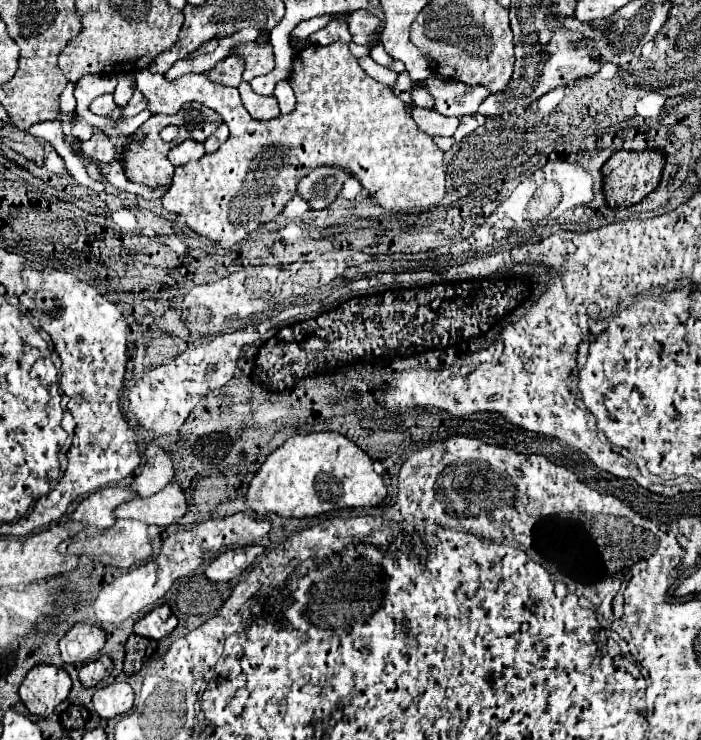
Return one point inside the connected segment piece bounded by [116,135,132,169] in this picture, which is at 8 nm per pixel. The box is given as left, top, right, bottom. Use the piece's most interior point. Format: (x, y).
(124, 143)

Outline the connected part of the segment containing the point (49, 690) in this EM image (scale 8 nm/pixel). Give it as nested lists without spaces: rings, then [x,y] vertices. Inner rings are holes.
[[[40,663],[20,685],[20,699],[34,715],[50,715],[56,705],[60,705],[72,689],[70,675],[56,665]]]

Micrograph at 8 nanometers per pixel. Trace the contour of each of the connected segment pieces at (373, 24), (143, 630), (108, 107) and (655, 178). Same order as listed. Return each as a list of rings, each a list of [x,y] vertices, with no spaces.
[[[354,11],[348,17],[350,35],[352,35],[352,41],[356,41],[356,45],[368,45],[378,25],[380,25],[380,19],[368,11]]]
[[[160,605],[156,609],[152,609],[148,615],[144,615],[136,625],[134,625],[134,633],[140,637],[150,637],[150,639],[162,639],[166,635],[170,635],[176,627],[176,617],[172,613],[172,609],[168,605]]]
[[[100,95],[100,97],[96,97],[96,99],[90,103],[90,111],[96,113],[96,115],[108,115],[114,107],[116,107],[116,105],[114,105],[112,95]]]
[[[616,151],[602,167],[602,191],[608,207],[632,207],[650,195],[658,183],[664,167],[664,155],[658,151]]]

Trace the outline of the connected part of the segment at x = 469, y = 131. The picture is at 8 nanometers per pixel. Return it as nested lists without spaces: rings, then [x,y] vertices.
[[[466,115],[466,117],[462,117],[460,127],[458,127],[458,129],[456,129],[456,133],[454,133],[454,139],[456,139],[456,142],[461,142],[464,137],[474,134],[477,129],[478,121],[476,121],[476,117]]]

